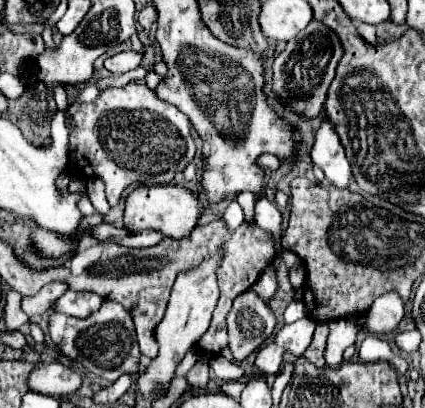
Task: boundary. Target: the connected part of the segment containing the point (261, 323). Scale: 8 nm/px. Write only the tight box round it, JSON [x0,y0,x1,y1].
[227,292,275,362]

